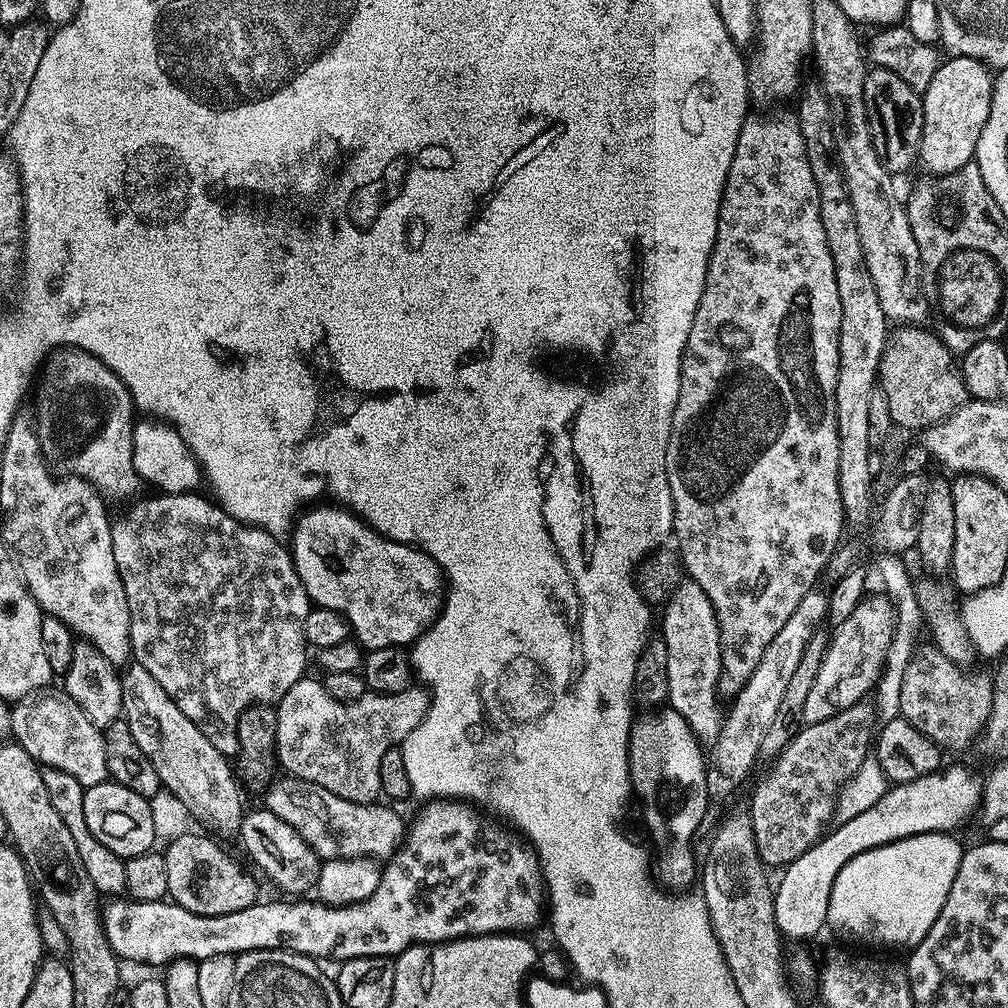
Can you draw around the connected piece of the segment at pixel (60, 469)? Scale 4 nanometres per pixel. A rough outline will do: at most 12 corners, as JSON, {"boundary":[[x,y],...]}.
{"boundary":[[64,346],[35,381],[53,473],[134,495],[132,392]]}

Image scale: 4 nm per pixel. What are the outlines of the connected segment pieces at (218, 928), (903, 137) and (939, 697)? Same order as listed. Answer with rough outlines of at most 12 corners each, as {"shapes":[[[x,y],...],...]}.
{"shapes":[[[432,798],[353,904],[195,916],[116,898],[121,961],[267,948],[336,962],[527,933],[535,851]],[[873,67],[864,105],[882,166],[904,172],[920,155],[921,93]],[[935,646],[913,651],[900,715],[941,749],[964,748],[992,705],[992,676]]]}

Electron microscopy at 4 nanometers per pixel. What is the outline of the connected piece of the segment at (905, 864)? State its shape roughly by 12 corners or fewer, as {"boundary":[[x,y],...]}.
{"boundary":[[920,833],[842,866],[827,923],[876,948],[930,934],[965,849]]}

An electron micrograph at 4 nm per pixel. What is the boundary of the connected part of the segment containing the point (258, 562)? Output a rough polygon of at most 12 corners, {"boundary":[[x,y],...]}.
{"boundary":[[207,495],[112,526],[132,660],[211,745],[305,679],[292,553]]}

